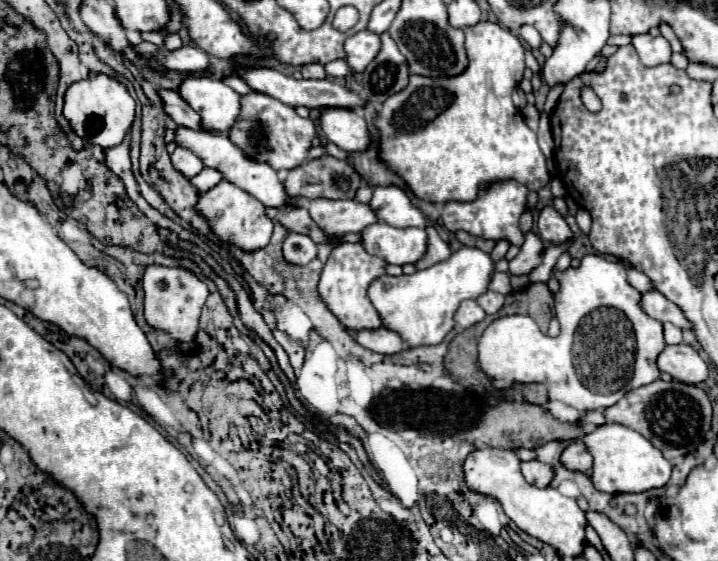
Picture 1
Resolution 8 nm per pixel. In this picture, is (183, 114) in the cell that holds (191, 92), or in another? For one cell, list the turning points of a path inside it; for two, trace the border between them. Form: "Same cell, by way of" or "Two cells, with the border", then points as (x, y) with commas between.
Two cells, with the border (179, 91), (180, 96), (184, 98), (184, 100), (188, 102), (188, 104), (198, 114), (200, 114), (201, 125), (204, 126), (205, 129)

